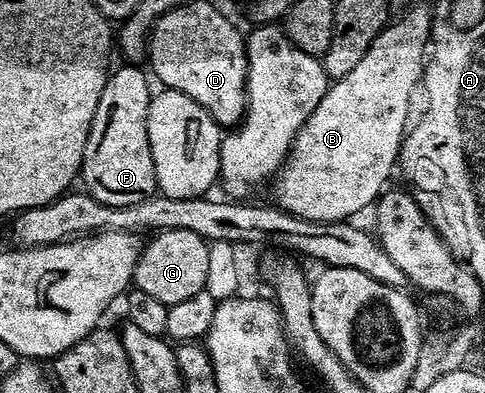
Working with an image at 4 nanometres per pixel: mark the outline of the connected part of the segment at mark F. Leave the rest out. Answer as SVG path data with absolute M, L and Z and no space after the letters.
M124 63L121 69L113 68L109 72L106 87L102 87L102 99L98 99L98 107L90 123L90 135L86 139L86 151L80 164L79 180L84 181L83 192L88 193L98 203L110 207L137 205L157 196L158 193L154 159L150 155L150 139L146 131L146 115L154 93L153 90L148 90L149 74L144 74L140 68L141 66L136 63Z

